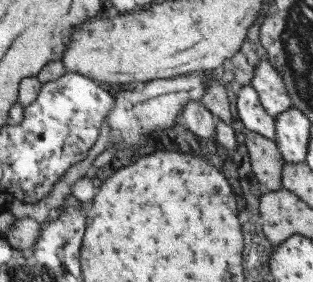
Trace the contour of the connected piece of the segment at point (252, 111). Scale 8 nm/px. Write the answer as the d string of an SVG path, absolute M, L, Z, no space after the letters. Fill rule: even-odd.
M250 84L239 89L239 97L235 100L235 106L246 128L271 141L275 140L275 120L265 111L258 92Z

